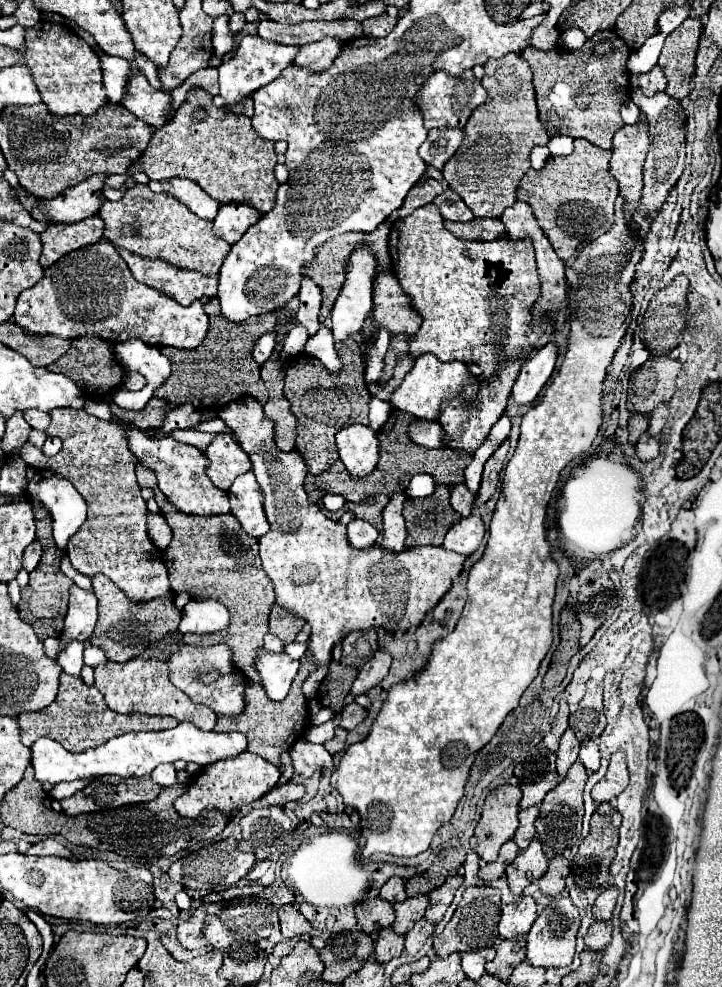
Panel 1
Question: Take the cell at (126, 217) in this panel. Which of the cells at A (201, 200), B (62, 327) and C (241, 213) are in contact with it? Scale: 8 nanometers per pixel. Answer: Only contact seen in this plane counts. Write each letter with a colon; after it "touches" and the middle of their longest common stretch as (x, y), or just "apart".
A: touches (180, 202)
B: touches (110, 242)
C: touches (218, 235)

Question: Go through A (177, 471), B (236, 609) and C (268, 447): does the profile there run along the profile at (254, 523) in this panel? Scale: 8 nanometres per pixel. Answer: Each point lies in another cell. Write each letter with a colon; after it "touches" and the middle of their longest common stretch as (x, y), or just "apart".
A: touches (229, 501)
B: touches (242, 526)
C: touches (263, 503)

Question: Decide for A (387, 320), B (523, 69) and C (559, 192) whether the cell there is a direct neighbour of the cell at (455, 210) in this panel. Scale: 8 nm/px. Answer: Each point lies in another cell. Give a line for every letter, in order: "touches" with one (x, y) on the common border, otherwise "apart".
A: apart
B: touches (463, 201)
C: apart

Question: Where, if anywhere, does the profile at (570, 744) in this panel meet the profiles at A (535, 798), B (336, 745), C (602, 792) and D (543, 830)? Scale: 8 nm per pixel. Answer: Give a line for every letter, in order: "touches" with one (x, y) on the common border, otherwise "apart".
A: touches (555, 766)
B: apart
C: apart
D: touches (568, 769)

